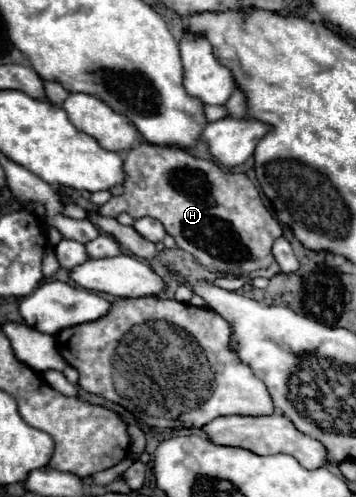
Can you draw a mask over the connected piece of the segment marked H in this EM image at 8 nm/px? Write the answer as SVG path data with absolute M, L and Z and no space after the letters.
M140 143L130 149L130 153L126 155L124 171L126 171L126 183L124 183L126 191L120 197L112 197L106 205L102 205L100 215L118 217L122 211L126 211L134 219L140 219L146 215L158 219L166 227L166 231L176 239L178 247L192 253L208 271L230 273L236 277L260 275L268 279L280 273L276 259L272 267L272 243L278 237L282 237L282 227L264 207L260 193L248 175L226 173L214 161L198 159L186 151L158 147L150 143Z

